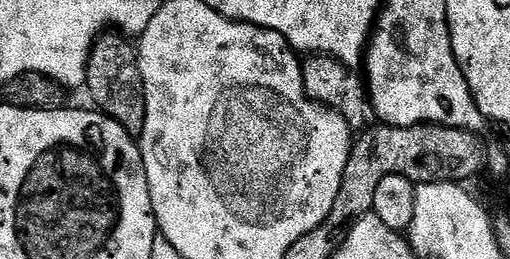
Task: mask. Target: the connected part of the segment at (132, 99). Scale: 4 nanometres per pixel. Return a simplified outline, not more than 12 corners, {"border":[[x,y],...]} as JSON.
{"border":[[104,34],[91,48],[86,91],[126,132],[145,126],[136,45]]}

